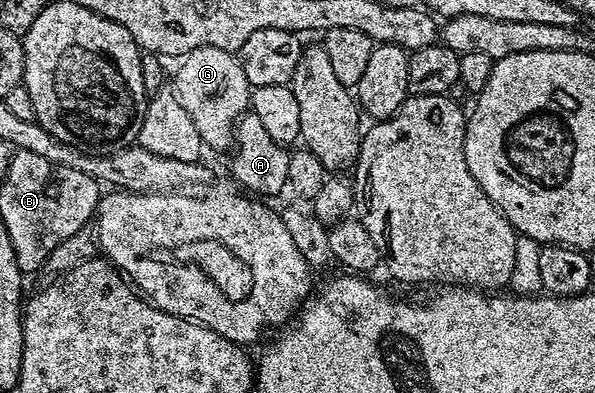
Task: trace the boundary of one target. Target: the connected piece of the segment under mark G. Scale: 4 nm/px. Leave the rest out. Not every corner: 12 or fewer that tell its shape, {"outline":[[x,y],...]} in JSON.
{"outline":[[203,46],[171,87],[206,149],[232,149],[251,108],[240,59]]}

